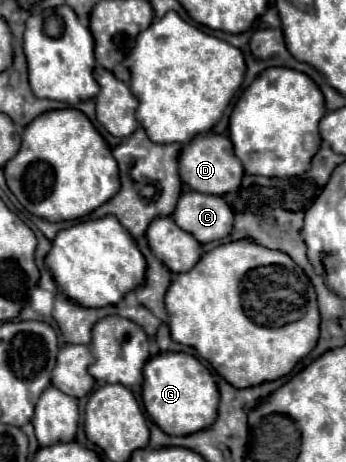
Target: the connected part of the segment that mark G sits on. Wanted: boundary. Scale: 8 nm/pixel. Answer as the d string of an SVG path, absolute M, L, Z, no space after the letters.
M158 353L146 361L142 403L150 419L168 435L190 435L210 427L218 415L218 387L212 373L188 353Z

